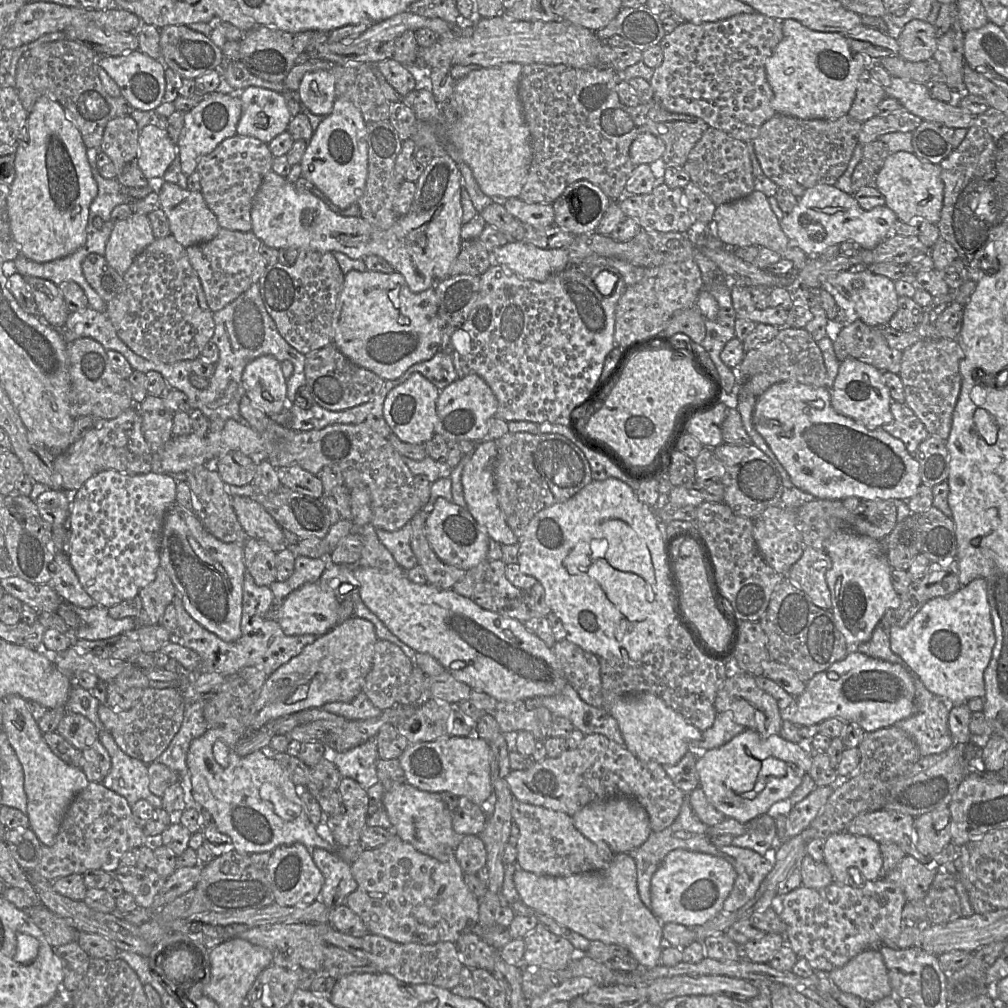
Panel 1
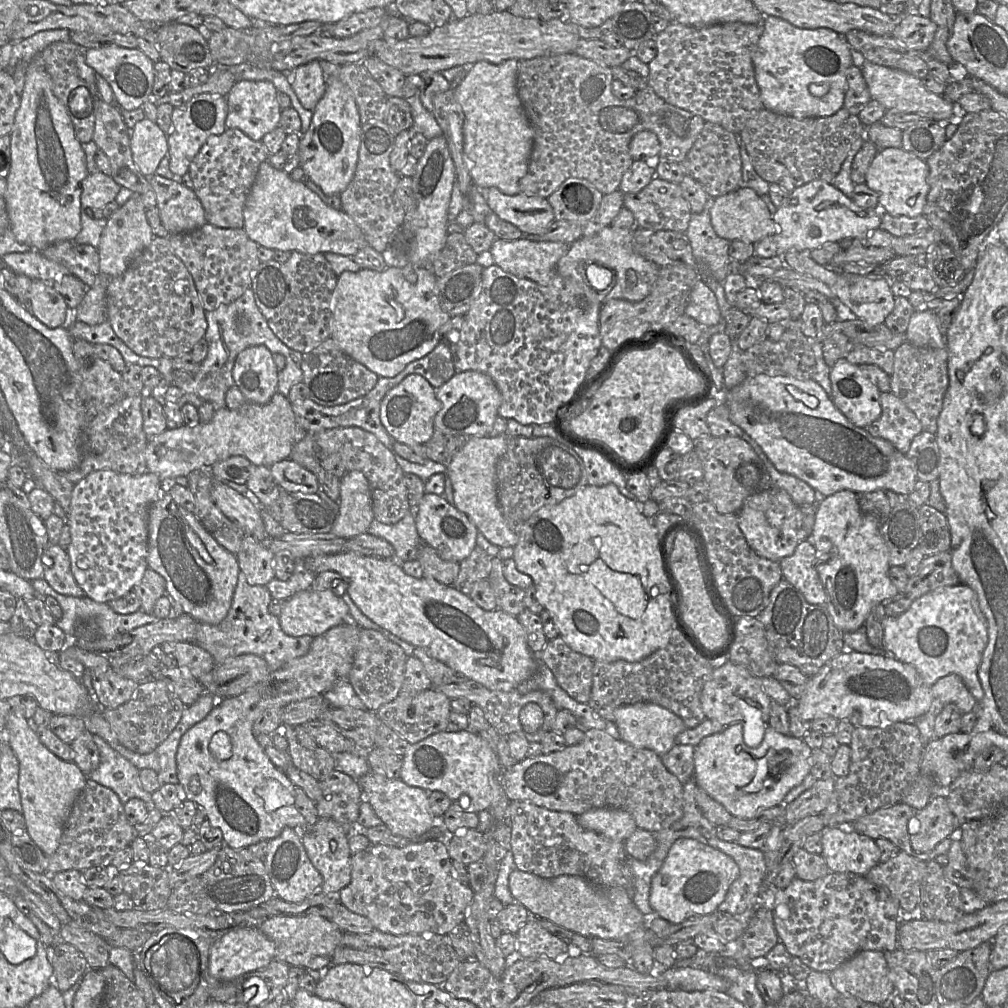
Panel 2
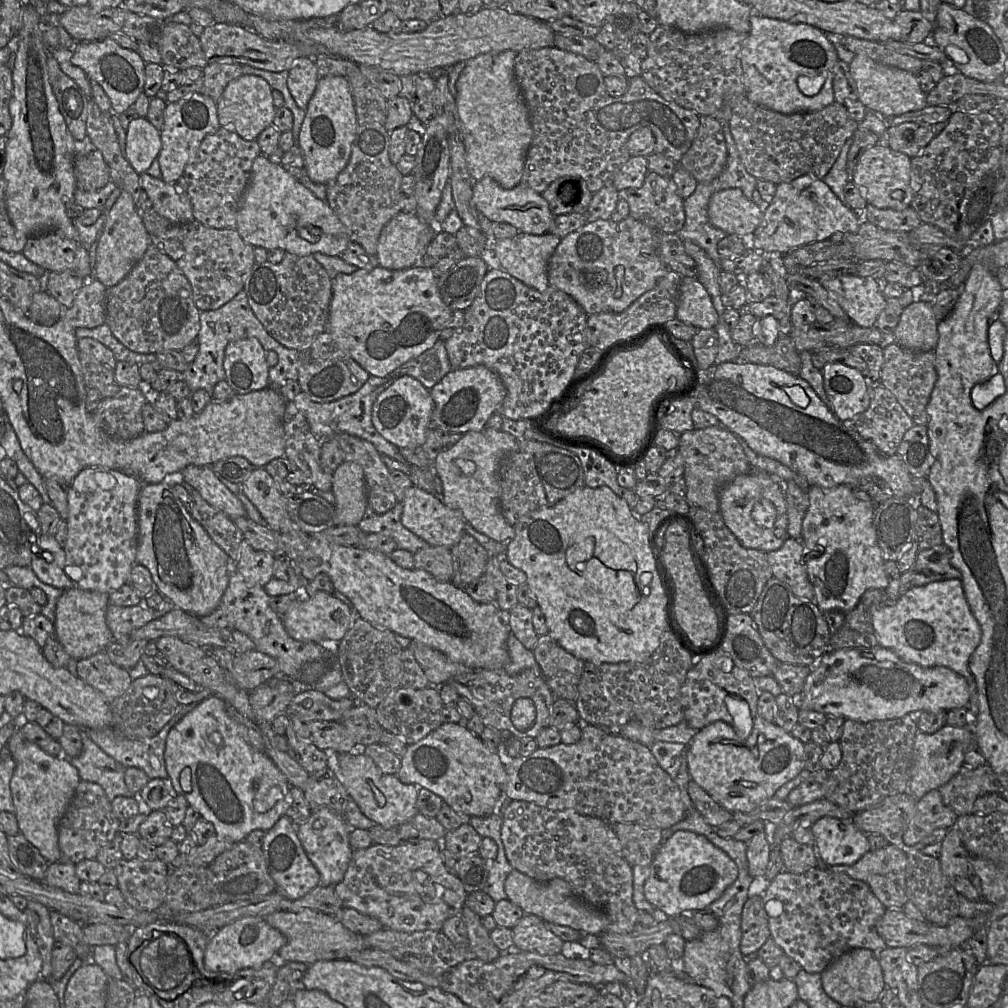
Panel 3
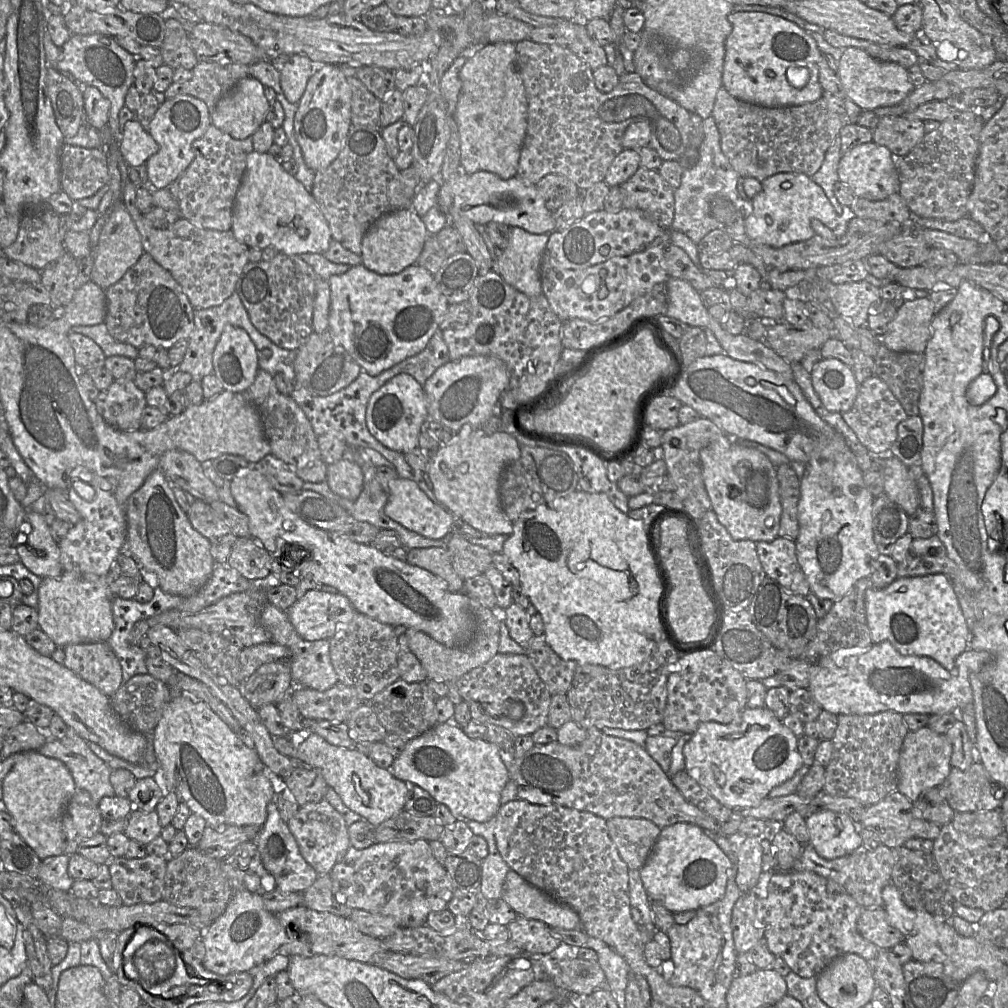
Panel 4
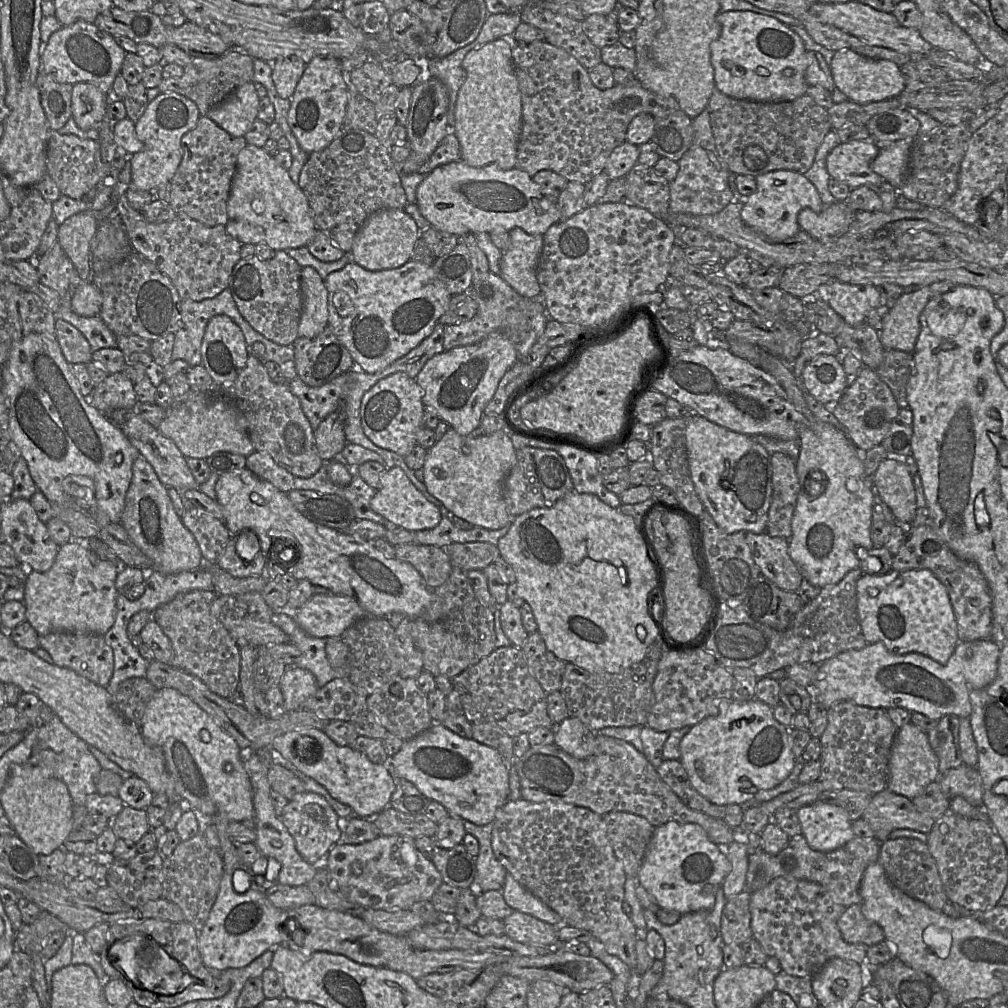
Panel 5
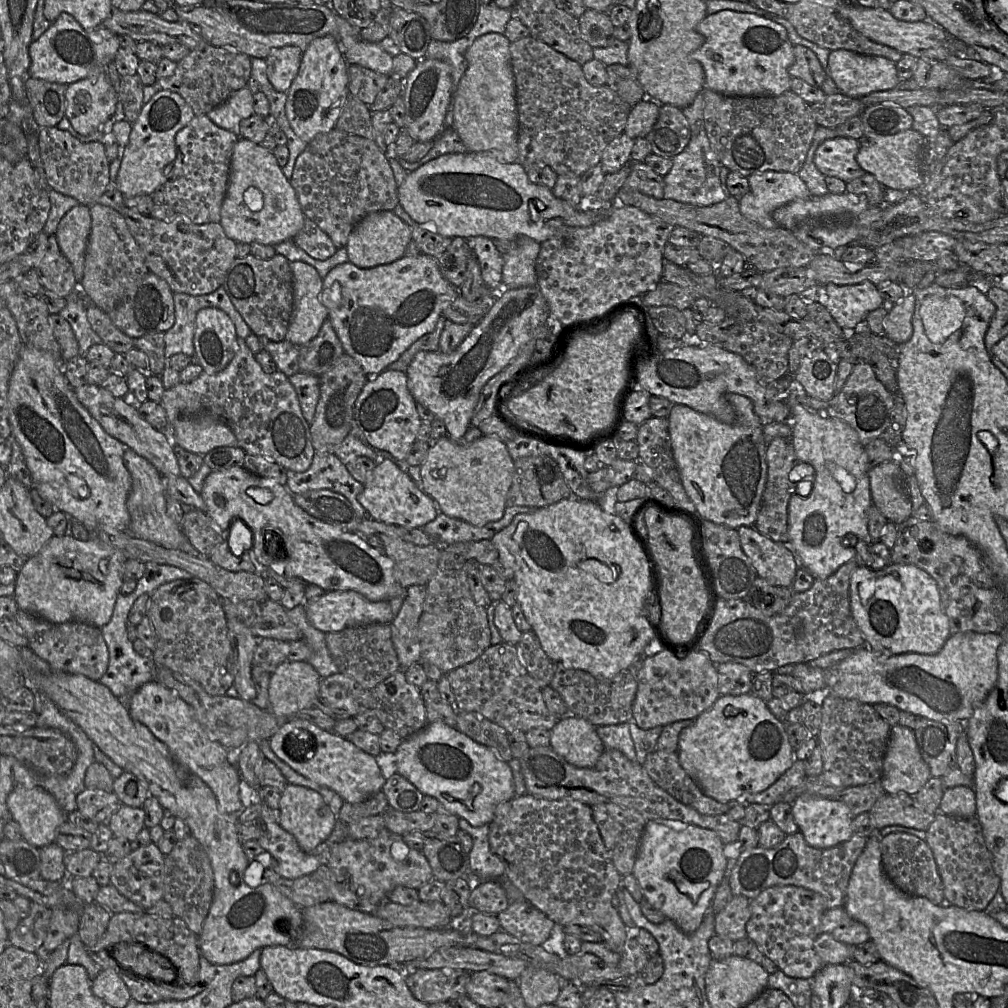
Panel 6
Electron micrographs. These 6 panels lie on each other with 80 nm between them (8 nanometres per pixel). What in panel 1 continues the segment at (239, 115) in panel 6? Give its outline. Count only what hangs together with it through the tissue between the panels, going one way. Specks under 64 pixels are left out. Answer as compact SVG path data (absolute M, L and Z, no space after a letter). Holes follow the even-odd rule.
M255 86L247 87L236 94L242 107L236 128L238 135L250 136L268 144L287 130L292 115L285 95Z

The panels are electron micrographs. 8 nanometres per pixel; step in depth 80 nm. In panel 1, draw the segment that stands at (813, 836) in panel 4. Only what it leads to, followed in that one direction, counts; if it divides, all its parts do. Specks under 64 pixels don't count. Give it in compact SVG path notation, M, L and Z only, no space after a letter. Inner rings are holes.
M847 831L824 839L824 862L837 884L849 885L850 868L858 869L867 880L881 879L884 874L880 844L870 837Z

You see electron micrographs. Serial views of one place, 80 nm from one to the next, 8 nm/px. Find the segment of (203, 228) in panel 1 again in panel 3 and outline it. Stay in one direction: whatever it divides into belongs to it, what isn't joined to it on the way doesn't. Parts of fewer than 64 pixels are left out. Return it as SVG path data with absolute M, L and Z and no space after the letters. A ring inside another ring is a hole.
M146 173L139 174L140 185L151 199L152 208L172 225L193 221L193 210L189 197L174 184Z

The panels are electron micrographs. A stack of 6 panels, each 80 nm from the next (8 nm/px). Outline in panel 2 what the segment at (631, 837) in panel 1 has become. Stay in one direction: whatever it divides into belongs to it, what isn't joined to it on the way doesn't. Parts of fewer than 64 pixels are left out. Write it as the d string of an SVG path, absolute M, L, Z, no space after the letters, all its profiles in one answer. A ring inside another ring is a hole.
M594 808L576 816L581 827L624 842L638 827L632 815L617 808Z

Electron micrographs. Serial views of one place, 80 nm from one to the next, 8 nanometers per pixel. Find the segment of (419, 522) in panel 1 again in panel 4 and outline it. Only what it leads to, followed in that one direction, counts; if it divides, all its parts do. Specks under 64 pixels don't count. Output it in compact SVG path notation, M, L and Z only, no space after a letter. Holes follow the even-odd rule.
M443 547L413 548L407 550L406 562L418 566L446 582L450 592L462 592L464 582L455 573L448 552Z

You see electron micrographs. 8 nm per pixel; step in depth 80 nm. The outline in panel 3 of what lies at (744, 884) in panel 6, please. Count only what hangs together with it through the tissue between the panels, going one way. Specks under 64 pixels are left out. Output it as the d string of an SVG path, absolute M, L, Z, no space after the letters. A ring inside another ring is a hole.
M888 845L876 851L870 850L853 865L828 866L820 864L819 867L823 867L833 873L845 873L855 880L866 883L887 909L901 910L908 902L906 895L907 856L907 854L896 846Z

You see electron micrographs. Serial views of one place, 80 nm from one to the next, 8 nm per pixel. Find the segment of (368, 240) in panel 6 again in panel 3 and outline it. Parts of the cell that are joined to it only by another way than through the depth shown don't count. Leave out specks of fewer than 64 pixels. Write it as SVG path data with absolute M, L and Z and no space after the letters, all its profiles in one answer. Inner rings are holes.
M398 213L381 231L376 253L378 265L389 270L418 266L434 235L430 225L415 213Z

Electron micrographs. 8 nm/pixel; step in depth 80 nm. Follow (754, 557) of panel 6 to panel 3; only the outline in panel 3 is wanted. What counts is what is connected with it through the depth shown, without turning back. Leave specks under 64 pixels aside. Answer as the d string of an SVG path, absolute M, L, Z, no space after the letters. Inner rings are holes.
M788 537L779 549L767 552L766 556L775 578L786 583L799 598L817 604L807 572L805 547L800 540Z

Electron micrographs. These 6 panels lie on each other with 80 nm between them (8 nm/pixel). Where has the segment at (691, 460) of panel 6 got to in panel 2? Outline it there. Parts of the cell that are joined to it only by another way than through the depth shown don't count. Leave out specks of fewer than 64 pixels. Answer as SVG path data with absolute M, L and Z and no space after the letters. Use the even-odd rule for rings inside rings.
M777 486L749 496L737 512L737 518L748 545L761 557L780 562L791 556L799 544L800 509L789 494Z

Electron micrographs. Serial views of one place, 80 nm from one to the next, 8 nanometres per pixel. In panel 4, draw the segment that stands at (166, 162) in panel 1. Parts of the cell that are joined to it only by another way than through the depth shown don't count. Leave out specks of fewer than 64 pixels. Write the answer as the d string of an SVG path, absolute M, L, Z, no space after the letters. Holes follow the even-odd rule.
M137 120L128 121L119 142L119 151L129 167L141 167L158 151L158 144Z

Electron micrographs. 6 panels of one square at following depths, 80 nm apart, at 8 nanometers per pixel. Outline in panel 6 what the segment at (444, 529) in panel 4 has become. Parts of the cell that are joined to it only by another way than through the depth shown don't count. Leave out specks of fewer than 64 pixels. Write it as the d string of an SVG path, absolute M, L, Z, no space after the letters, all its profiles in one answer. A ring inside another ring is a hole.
M380 457L379 463L376 463L370 480L364 485L358 499L369 518L404 528L422 528L438 515L433 499L418 489L408 473L385 457Z

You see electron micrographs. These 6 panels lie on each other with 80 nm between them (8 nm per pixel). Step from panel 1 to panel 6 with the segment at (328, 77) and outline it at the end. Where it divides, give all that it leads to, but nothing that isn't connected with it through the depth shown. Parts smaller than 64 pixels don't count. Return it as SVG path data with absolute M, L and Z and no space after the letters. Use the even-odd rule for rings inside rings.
M284 46L265 58L267 77L275 90L287 93L299 71L302 52L296 46Z

